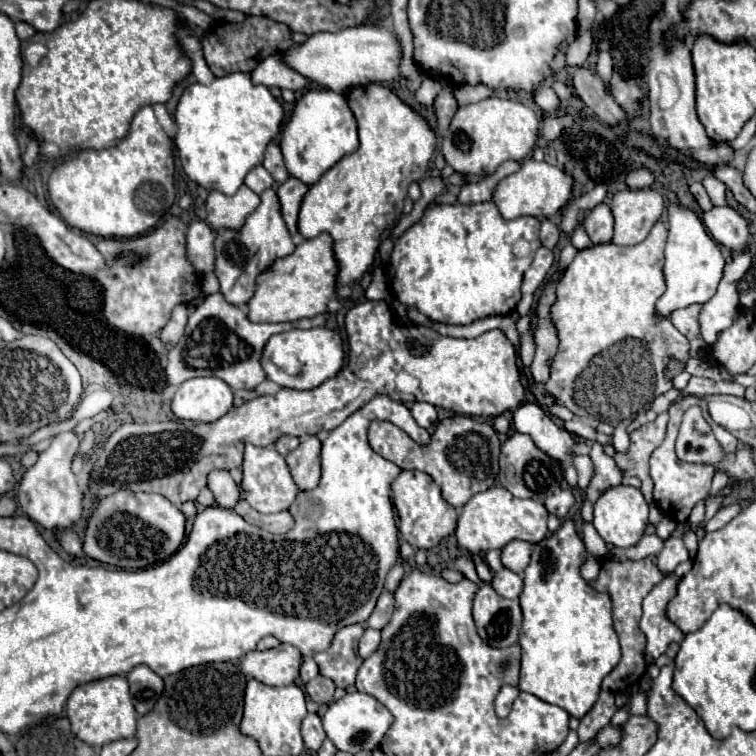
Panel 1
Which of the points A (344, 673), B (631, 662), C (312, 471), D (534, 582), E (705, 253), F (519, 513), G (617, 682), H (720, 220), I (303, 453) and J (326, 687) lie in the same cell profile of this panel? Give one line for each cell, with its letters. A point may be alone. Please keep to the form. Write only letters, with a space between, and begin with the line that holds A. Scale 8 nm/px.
A
B G
C I
D
E
F
H
J

